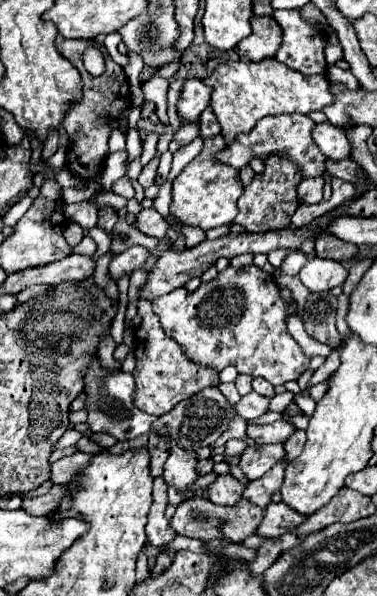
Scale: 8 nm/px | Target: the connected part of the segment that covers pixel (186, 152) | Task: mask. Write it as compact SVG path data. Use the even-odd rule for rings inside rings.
M195 138L193 144L187 144L187 146L183 146L179 152L175 152L175 154L173 154L173 166L171 166L171 172L169 172L169 176L167 176L167 182L173 182L173 180L179 176L179 172L181 172L201 150L203 150L203 138Z

